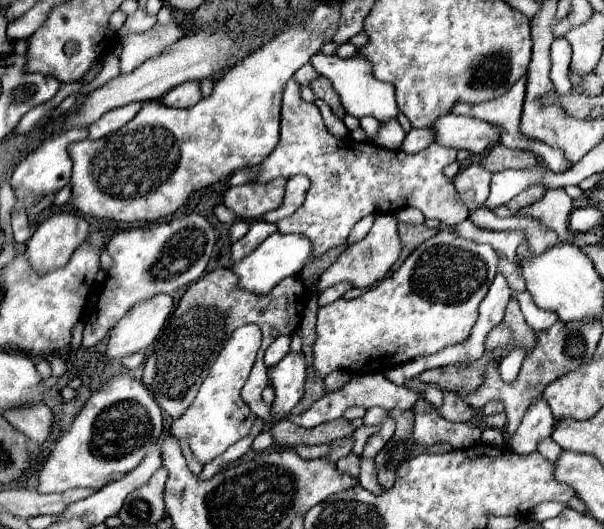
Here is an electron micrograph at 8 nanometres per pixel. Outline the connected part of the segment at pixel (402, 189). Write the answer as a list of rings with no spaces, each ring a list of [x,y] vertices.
[[[291,78],[285,86],[281,106],[281,138],[279,138],[279,144],[259,164],[259,178],[255,182],[269,182],[273,178],[289,180],[297,174],[305,174],[311,180],[311,188],[307,192],[303,206],[290,217],[277,222],[277,226],[279,226],[279,232],[285,232],[285,234],[297,232],[297,234],[311,238],[313,258],[319,258],[329,248],[347,242],[351,228],[361,218],[365,218],[367,214],[373,214],[373,212],[375,214],[377,212],[381,212],[381,214],[383,212],[397,212],[399,208],[413,206],[413,208],[419,208],[425,218],[435,218],[435,220],[441,220],[449,226],[459,224],[469,216],[469,210],[463,204],[459,204],[459,200],[457,200],[457,192],[455,192],[453,182],[449,178],[445,178],[445,174],[443,174],[443,166],[447,166],[449,162],[455,162],[455,156],[457,156],[455,148],[431,144],[429,148],[425,148],[417,154],[405,154],[401,150],[395,152],[395,150],[379,148],[377,144],[353,142],[351,138],[349,138],[349,142],[345,138],[335,138],[327,132],[323,118],[319,114],[319,108],[315,108],[315,104],[303,102],[300,86],[294,78]]]

